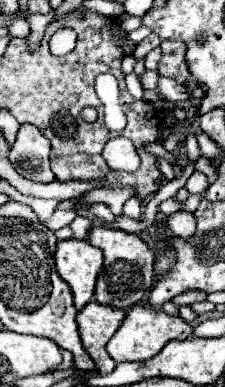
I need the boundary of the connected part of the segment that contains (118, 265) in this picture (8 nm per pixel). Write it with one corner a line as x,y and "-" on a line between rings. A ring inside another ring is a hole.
92,226
88,240
92,246
98,246
104,252
104,266
96,282
96,300
114,308
130,308
142,302
154,284
154,252
148,248
148,244
136,234
106,226

